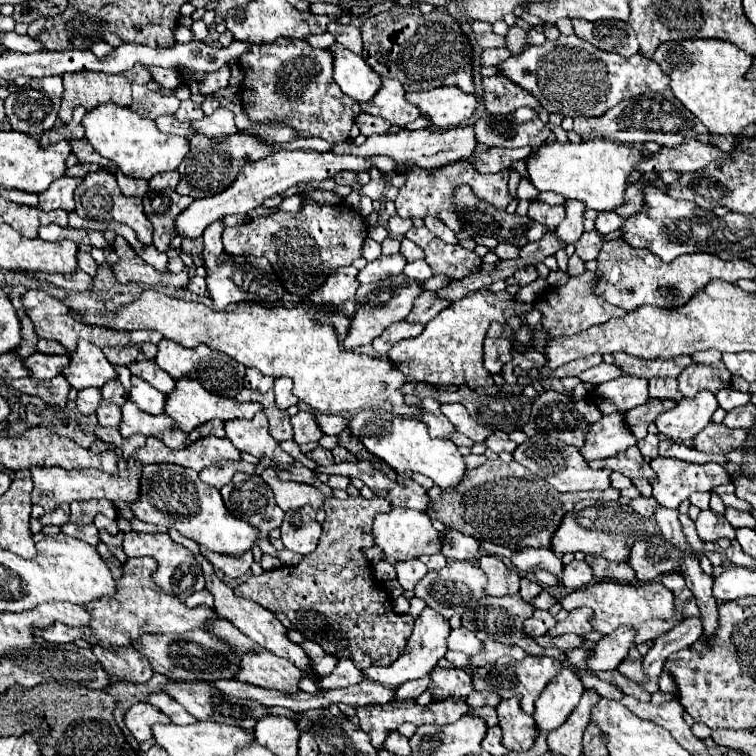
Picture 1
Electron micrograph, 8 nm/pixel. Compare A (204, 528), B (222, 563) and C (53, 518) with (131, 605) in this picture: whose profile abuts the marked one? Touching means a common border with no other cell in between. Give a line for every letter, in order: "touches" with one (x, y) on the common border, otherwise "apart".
A: apart
B: apart
C: apart

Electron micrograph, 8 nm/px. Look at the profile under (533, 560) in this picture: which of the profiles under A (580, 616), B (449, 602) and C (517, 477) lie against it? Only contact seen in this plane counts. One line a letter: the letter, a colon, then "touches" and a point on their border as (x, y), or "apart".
A: apart
B: apart
C: touches (532, 546)

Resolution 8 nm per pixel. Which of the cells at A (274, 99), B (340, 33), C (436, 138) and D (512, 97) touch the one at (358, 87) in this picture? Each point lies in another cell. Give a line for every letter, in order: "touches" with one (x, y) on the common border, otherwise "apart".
A: touches (336, 82)
B: touches (348, 48)
C: apart
D: apart

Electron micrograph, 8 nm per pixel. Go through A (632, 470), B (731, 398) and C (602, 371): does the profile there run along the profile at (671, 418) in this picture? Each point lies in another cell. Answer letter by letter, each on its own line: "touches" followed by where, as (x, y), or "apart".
A: apart
B: touches (716, 400)
C: apart

